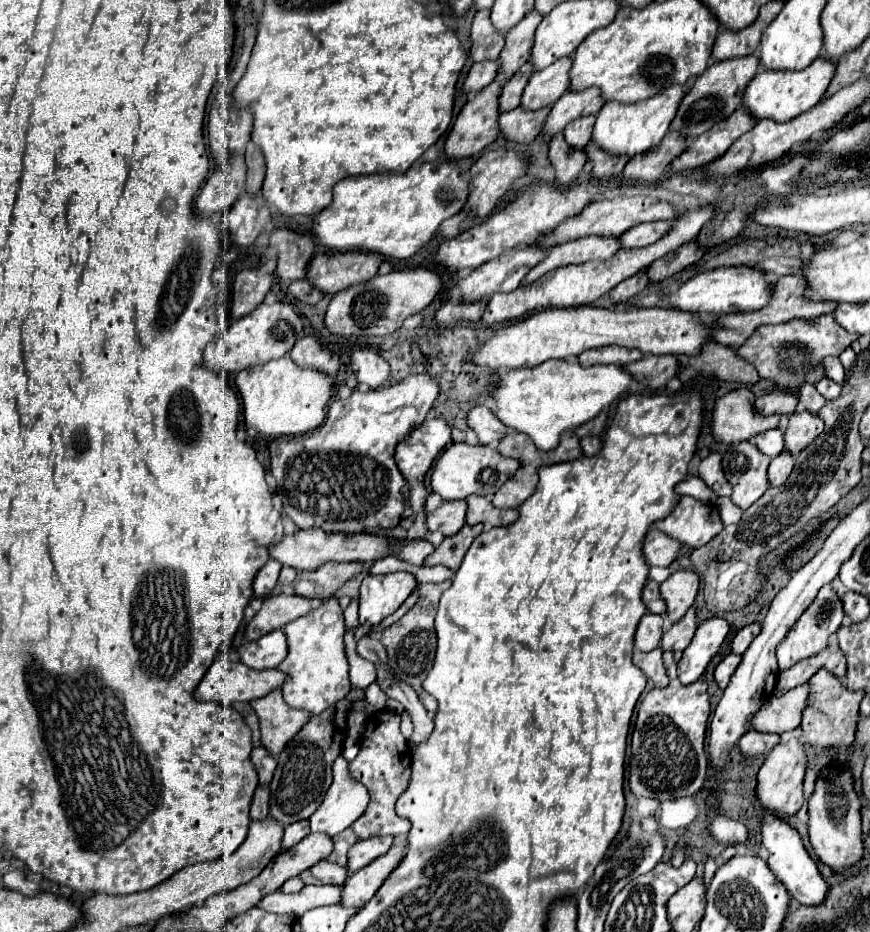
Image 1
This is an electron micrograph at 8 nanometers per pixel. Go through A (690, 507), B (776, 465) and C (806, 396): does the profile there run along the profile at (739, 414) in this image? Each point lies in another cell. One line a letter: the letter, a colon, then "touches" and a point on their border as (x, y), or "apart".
A: apart
B: apart
C: apart

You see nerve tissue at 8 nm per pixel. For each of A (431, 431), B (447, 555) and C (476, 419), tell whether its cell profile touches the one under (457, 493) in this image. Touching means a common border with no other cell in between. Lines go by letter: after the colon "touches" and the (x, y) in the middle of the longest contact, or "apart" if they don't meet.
A: touches (436, 457)
B: apart
C: touches (486, 444)

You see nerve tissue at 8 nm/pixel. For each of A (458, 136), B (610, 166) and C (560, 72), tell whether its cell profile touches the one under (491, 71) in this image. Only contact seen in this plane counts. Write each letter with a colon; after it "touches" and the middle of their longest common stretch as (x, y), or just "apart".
A: touches (481, 88)
B: apart
C: apart

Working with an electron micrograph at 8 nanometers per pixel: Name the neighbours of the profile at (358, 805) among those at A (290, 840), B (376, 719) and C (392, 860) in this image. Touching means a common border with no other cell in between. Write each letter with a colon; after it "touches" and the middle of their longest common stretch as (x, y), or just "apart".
A: touches (309, 826)
B: touches (366, 790)
C: apart

